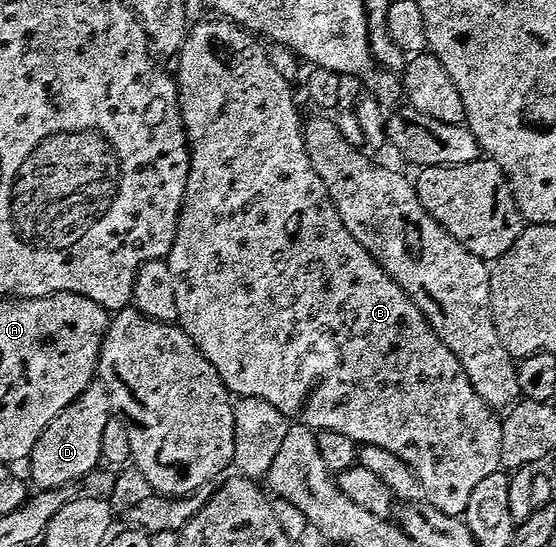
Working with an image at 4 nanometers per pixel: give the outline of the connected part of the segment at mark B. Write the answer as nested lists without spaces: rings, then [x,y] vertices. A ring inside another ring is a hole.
[[[209,18],[213,19],[201,19],[186,30],[181,50],[175,56],[177,100],[189,142],[189,172],[173,244],[167,256],[171,281],[175,283],[176,322],[187,333],[187,337],[191,337],[203,357],[211,361],[215,373],[219,373],[223,385],[234,396],[242,399],[259,397],[275,405],[275,409],[279,409],[286,420],[306,423],[316,432],[343,433],[343,437],[351,437],[358,445],[379,445],[379,449],[388,449],[395,453],[395,457],[399,457],[399,461],[407,461],[415,477],[419,477],[424,502],[435,505],[435,509],[443,509],[443,513],[464,516],[475,485],[501,467],[503,433],[498,412],[487,401],[483,401],[479,393],[475,393],[463,365],[459,365],[459,357],[455,357],[455,353],[451,353],[451,349],[439,341],[419,305],[415,305],[415,301],[403,293],[401,286],[377,264],[367,249],[363,249],[363,245],[359,245],[359,241],[355,241],[355,237],[351,237],[351,233],[347,233],[343,221],[339,221],[339,213],[323,181],[319,181],[319,173],[311,169],[305,148],[303,115],[297,112],[293,91],[289,88],[290,80],[279,73],[279,69],[275,69],[269,60],[268,50],[264,46],[261,48],[262,40],[237,26],[231,19]],[[221,46],[233,50],[226,59],[217,56],[216,47]]]

